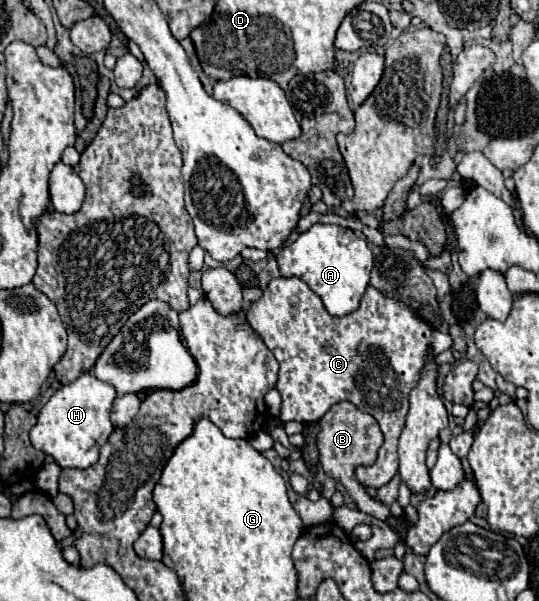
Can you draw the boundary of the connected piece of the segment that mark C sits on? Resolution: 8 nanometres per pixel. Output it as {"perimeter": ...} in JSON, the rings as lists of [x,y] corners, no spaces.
{"perimeter":[[[276,278],[270,280],[262,298],[252,302],[248,308],[248,322],[256,330],[256,334],[264,340],[268,350],[280,362],[278,374],[278,392],[282,394],[282,414],[280,420],[286,424],[290,420],[296,422],[318,422],[334,404],[352,402],[362,412],[376,418],[382,428],[384,444],[378,452],[378,458],[372,466],[356,468],[356,476],[360,484],[380,488],[388,484],[398,472],[398,436],[404,426],[408,414],[408,394],[416,386],[418,372],[424,366],[428,348],[432,346],[434,354],[440,354],[452,346],[450,334],[432,330],[412,308],[382,296],[376,288],[368,288],[362,296],[358,310],[346,316],[330,316],[322,304],[322,300],[300,280],[300,278]]]}

